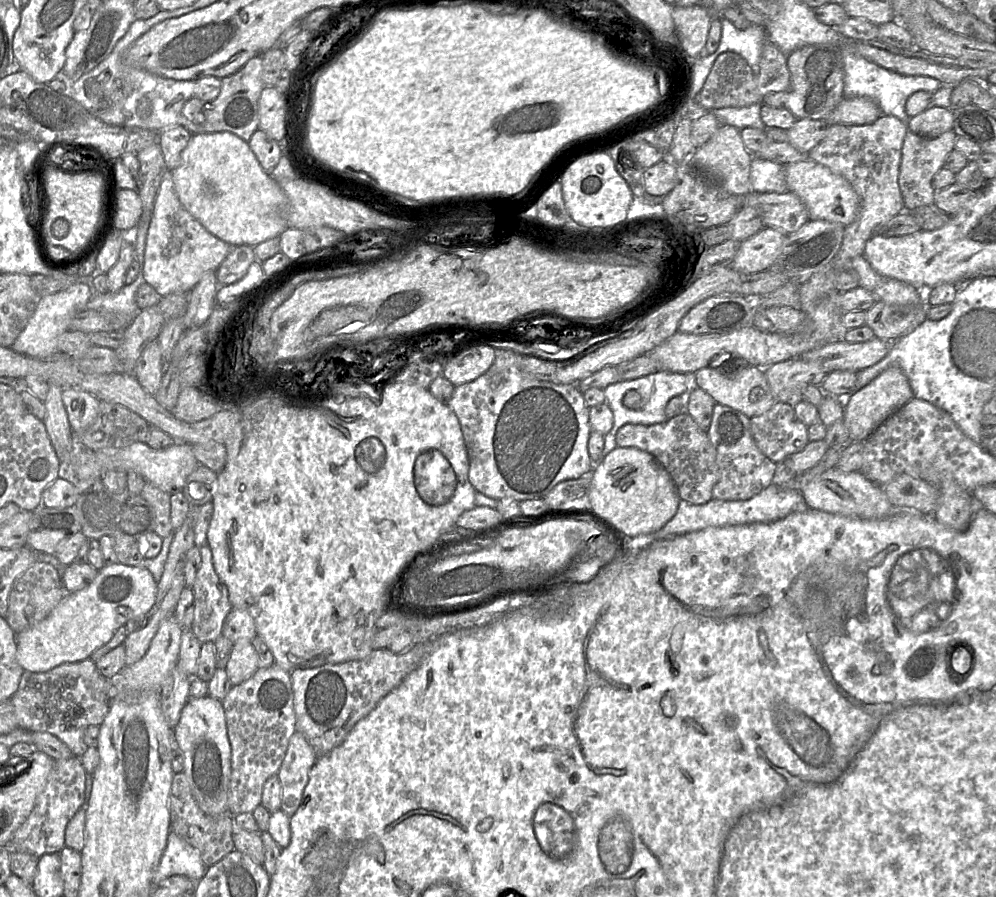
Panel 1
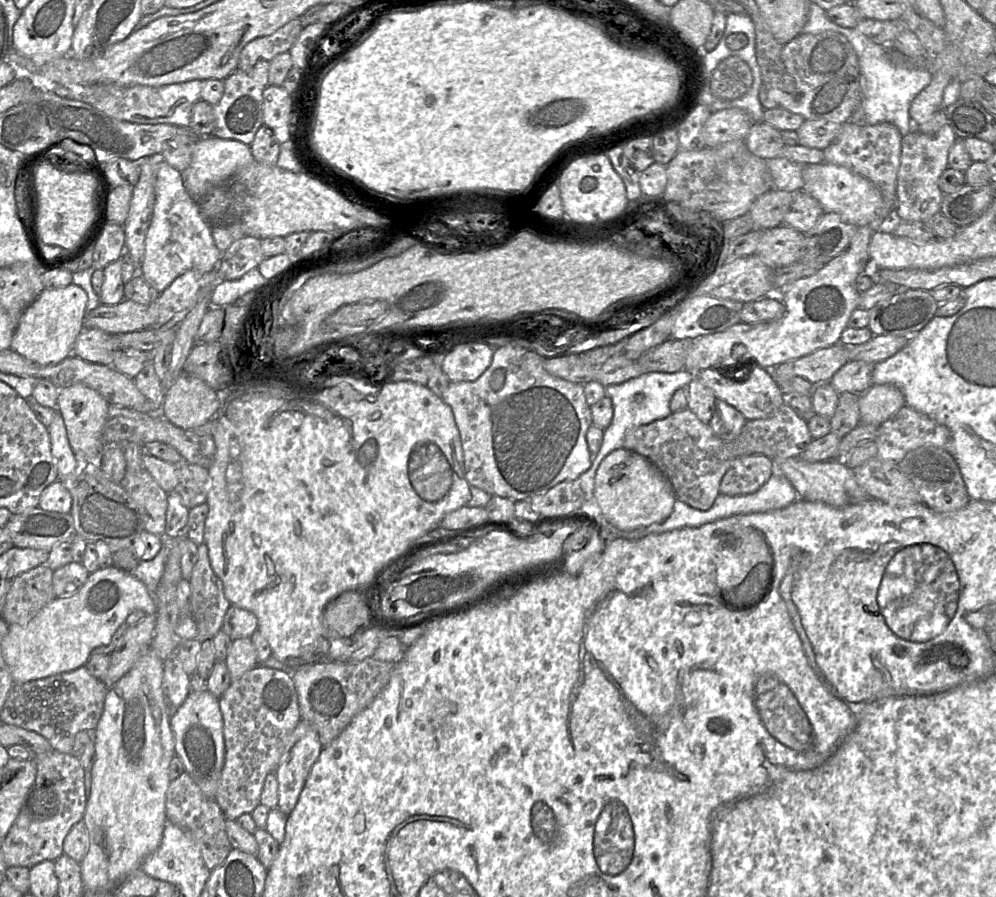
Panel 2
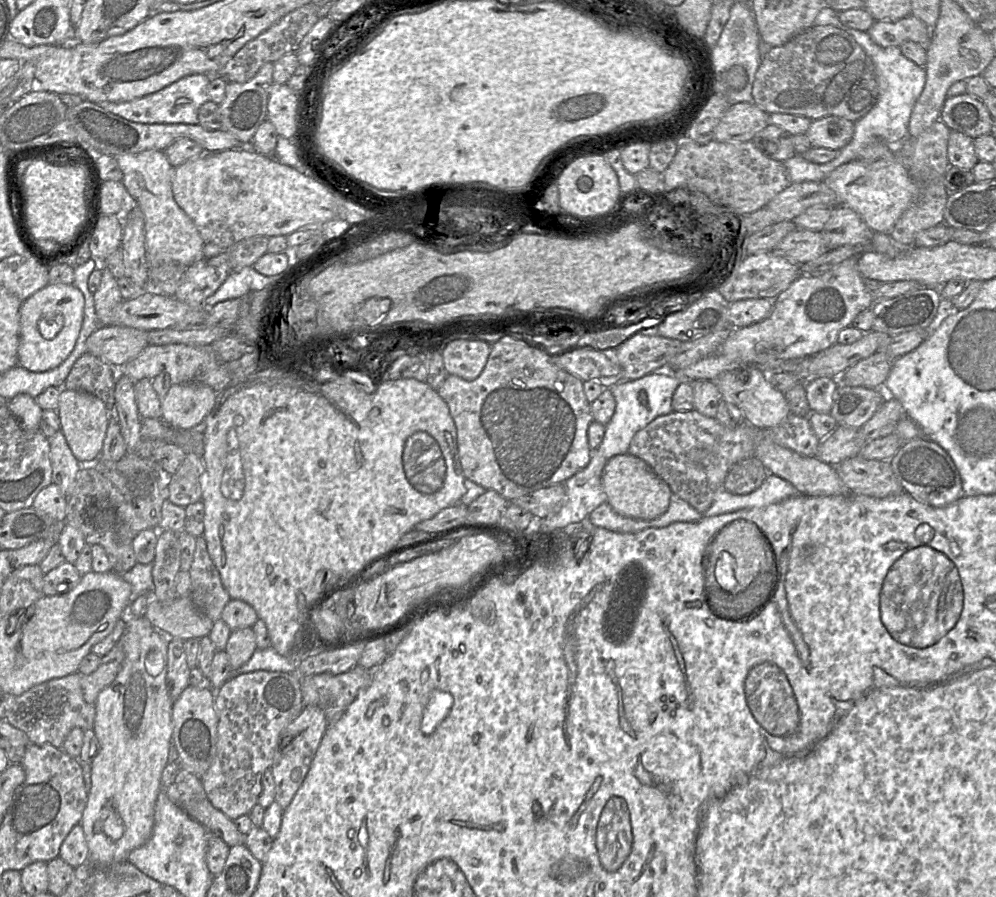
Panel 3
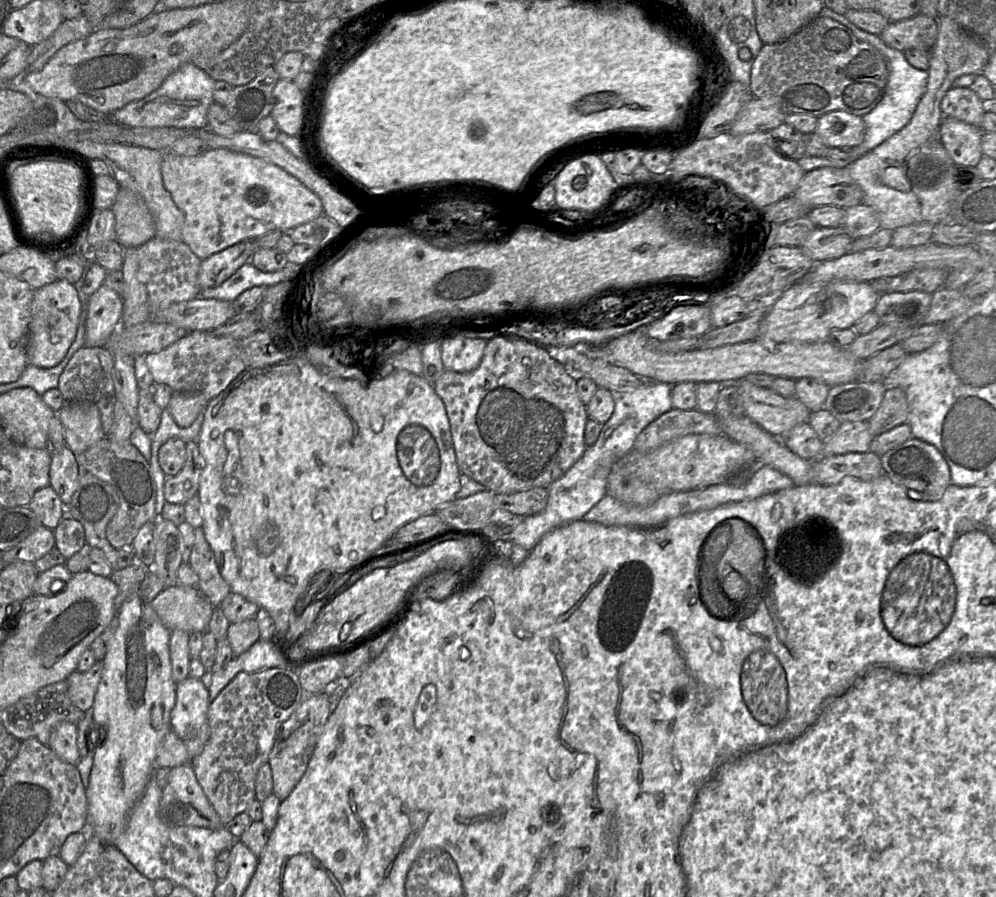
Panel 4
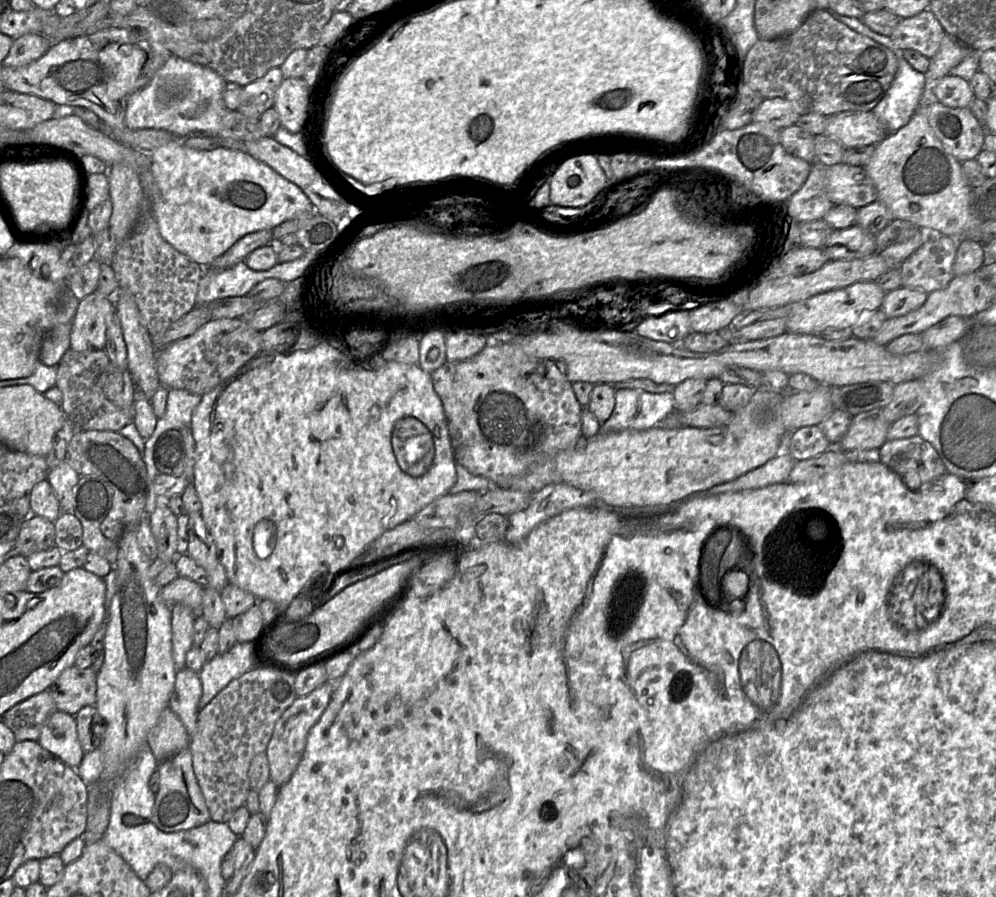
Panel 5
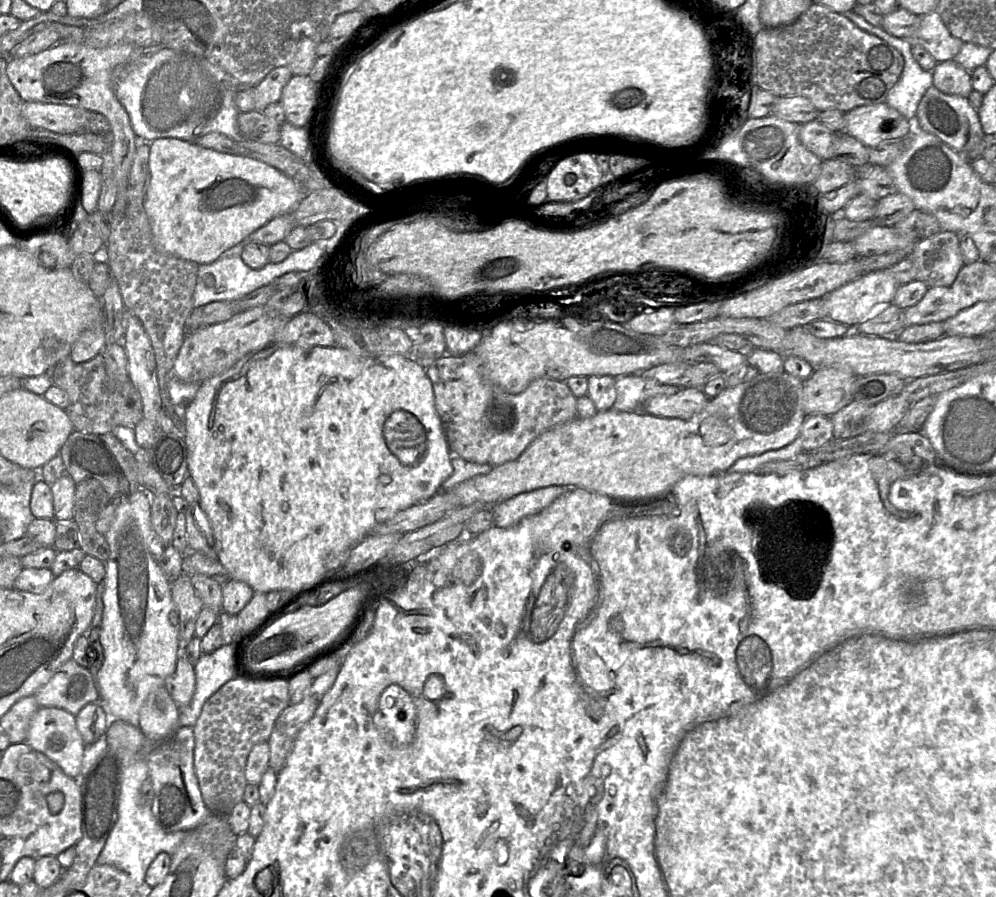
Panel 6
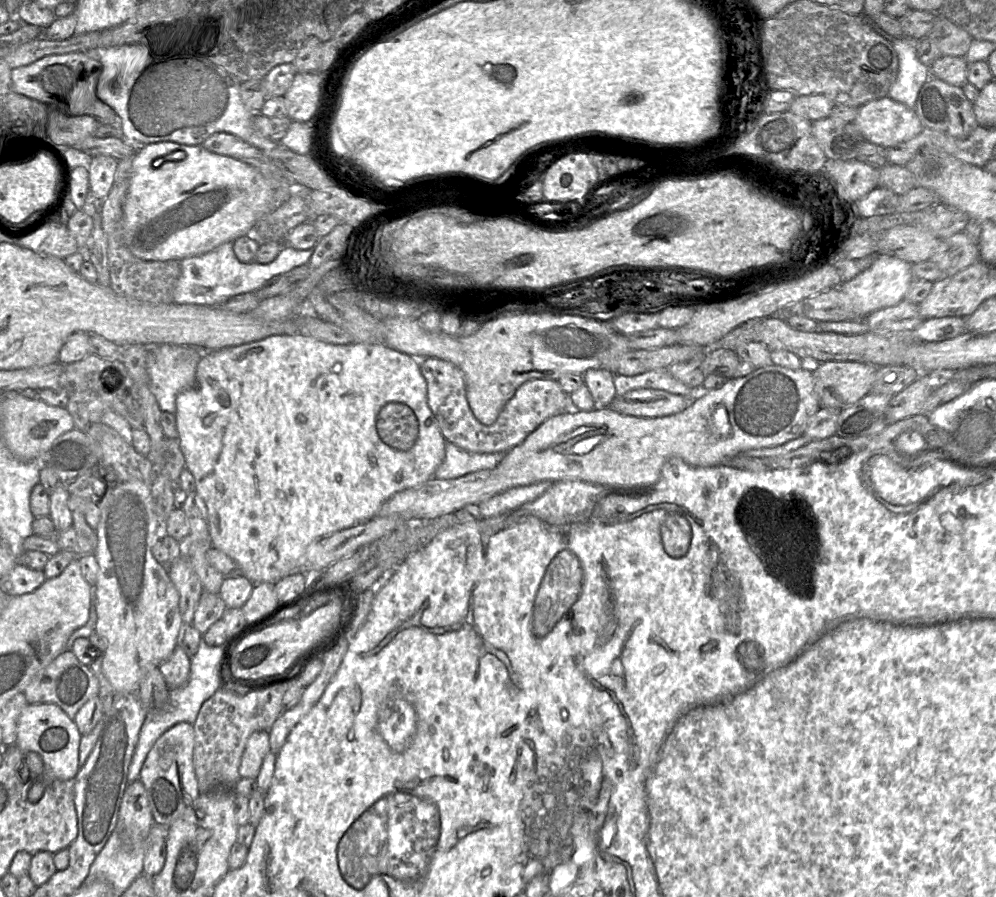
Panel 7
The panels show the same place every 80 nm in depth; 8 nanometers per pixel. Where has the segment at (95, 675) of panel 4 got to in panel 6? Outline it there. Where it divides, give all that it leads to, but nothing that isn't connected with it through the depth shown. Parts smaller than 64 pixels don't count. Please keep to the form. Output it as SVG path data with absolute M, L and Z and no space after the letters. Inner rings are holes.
M74 659L65 662L52 678L33 695L40 707L64 709L76 716L87 704L99 702L99 691L89 669L77 664Z

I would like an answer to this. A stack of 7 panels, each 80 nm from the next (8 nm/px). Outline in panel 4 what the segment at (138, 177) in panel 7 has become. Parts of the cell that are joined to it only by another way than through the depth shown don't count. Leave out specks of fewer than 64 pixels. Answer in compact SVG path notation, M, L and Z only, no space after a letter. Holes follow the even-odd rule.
M227 148L209 149L208 151L195 156L183 156L177 155L170 151L163 151L161 173L165 188L168 190L173 201L185 216L185 222L181 234L181 241L187 244L190 247L191 251L200 260L204 260L212 254L220 252L227 247L230 247L241 241L254 240L269 231L280 230L283 233L290 232L296 226L314 220L315 218L323 214L323 205L320 198L287 171L265 159L250 156L245 153L235 152Z

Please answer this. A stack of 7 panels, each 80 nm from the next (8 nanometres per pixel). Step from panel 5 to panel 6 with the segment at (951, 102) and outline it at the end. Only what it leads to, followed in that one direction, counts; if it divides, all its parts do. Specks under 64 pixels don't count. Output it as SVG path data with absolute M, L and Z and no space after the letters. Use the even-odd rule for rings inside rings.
M954 60L939 62L932 70L933 86L939 91L967 98L973 90L970 72Z

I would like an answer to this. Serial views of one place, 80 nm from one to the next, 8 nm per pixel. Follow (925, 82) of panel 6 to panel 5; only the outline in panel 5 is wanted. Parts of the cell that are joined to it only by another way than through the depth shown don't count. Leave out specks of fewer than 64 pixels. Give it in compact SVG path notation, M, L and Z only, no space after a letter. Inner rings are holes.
M826 9L830 15L836 20L847 25L855 32L867 36L874 41L886 46L894 52L898 60L898 70L894 81L892 82L889 90L879 104L871 110L874 115L879 119L882 125L885 127L888 134L897 132L900 128L904 127L915 114L925 87L925 75L916 71L905 59L904 51L899 48L889 36L878 34L867 27L861 19L852 18L838 14L833 9Z

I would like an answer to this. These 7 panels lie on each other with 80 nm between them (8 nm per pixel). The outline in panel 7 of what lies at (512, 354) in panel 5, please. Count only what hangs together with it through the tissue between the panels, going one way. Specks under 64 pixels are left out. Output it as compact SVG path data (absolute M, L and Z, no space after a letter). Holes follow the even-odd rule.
M428 357L428 358L424 358L422 359L422 361L420 361L420 367L421 367L421 373L423 375L423 377L426 380L427 383L427 401L428 401L428 405L431 409L431 411L433 412L434 417L437 420L438 426L440 428L440 431L442 433L442 435L444 436L444 438L446 439L446 442L450 442L453 443L454 445L458 446L459 448L466 450L468 452L474 452L474 453L503 453L505 454L506 452L508 452L509 450L511 450L512 448L518 446L519 444L521 444L531 433L533 433L540 425L542 425L546 420L562 414L564 412L567 411L575 411L574 409L571 409L571 401L570 401L570 394L567 394L562 387L560 386L560 384L558 383L558 380L553 380L553 379L532 379L532 380L528 380L526 381L524 384L522 384L516 391L515 395L508 401L508 403L505 405L505 407L503 408L503 410L501 411L501 413L499 414L499 416L497 417L496 421L490 425L484 425L482 424L473 414L468 400L467 400L467 394L466 394L466 380L465 380L465 376L464 373L462 372L462 370L457 367L456 365L454 365L453 363L443 360L443 359L439 359L439 358L433 358L433 357Z

